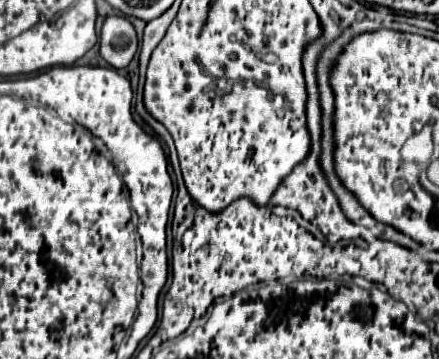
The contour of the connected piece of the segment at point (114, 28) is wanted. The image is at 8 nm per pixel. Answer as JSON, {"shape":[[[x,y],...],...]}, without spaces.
{"shape":[[[124,16],[106,18],[100,34],[100,56],[112,68],[126,68],[138,50],[138,34]]]}

